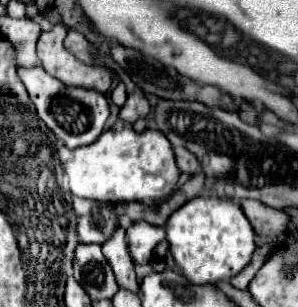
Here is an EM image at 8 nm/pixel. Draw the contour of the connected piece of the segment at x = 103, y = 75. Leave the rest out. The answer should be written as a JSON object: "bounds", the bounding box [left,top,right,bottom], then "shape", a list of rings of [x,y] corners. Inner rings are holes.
{"bounds":[37,24,111,94],"shape":[[[55,24],[53,30],[41,32],[37,40],[37,58],[39,64],[45,68],[45,72],[61,80],[65,86],[93,88],[97,92],[101,90],[103,94],[109,92],[111,88],[109,70],[101,66],[83,64],[73,54],[69,54],[63,46],[65,34],[67,30],[63,24]]]}

